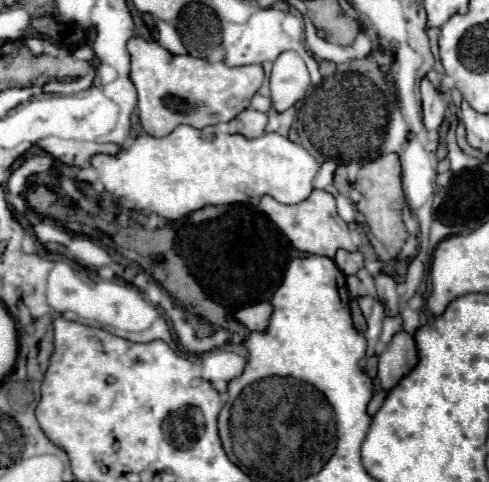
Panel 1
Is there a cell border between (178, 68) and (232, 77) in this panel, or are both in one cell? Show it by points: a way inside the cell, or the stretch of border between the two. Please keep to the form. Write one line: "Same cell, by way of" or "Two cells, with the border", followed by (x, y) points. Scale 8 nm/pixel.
Same cell, by way of (174, 81)

